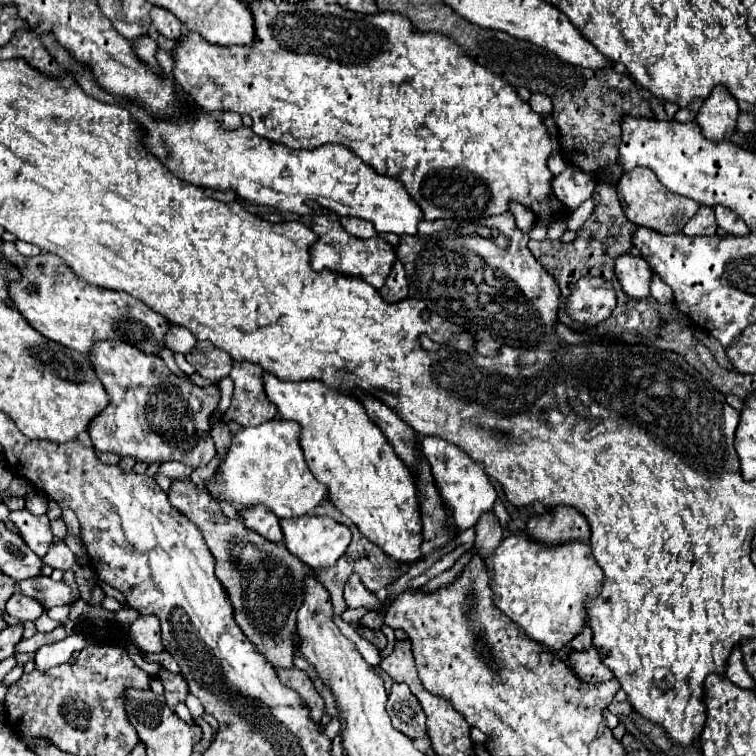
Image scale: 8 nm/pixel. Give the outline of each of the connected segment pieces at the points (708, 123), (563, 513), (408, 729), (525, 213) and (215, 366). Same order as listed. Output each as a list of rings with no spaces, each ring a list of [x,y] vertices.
[[[716,86],[716,88],[712,88],[710,96],[704,100],[704,104],[702,104],[700,112],[694,116],[694,120],[706,138],[722,140],[734,132],[738,112],[740,112],[740,108],[738,108],[734,96],[726,88]]]
[[[556,506],[544,516],[532,516],[526,524],[526,532],[548,546],[570,540],[590,540],[588,520],[572,506]]]
[[[392,684],[386,712],[392,718],[392,726],[412,740],[426,734],[426,714],[406,684]]]
[[[510,202],[510,204],[508,204],[508,210],[514,214],[518,228],[528,234],[528,232],[530,232],[530,226],[534,224],[534,212],[532,212],[530,208],[518,204],[518,202]]]
[[[198,342],[192,352],[186,354],[186,360],[196,368],[196,374],[212,382],[220,382],[232,370],[232,358],[208,342]]]

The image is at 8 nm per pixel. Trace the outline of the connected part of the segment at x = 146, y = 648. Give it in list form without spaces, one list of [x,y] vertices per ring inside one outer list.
[[[140,616],[130,626],[130,640],[142,654],[164,652],[164,646],[160,640],[160,622],[154,616]]]

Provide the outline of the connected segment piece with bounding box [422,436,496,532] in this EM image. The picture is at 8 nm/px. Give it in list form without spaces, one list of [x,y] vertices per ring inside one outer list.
[[[424,436],[422,438],[422,454],[428,458],[432,466],[432,474],[436,480],[436,488],[442,496],[442,500],[454,510],[456,526],[462,530],[472,528],[482,512],[492,510],[492,504],[496,502],[496,490],[490,484],[482,464],[472,460],[468,454],[464,454],[458,446],[442,440],[440,436]]]

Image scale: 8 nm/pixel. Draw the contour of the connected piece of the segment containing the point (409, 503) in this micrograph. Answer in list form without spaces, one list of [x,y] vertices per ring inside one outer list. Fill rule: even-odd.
[[[264,374],[264,388],[270,402],[276,404],[278,416],[282,420],[292,420],[300,424],[300,446],[306,458],[306,464],[314,478],[328,488],[328,500],[348,516],[358,530],[368,536],[372,544],[376,544],[386,556],[402,562],[414,564],[422,556],[422,518],[420,518],[420,504],[416,496],[416,482],[410,468],[394,452],[392,444],[386,440],[380,428],[366,416],[364,406],[360,400],[346,392],[336,392],[318,380],[308,382],[282,382],[276,376]]]

